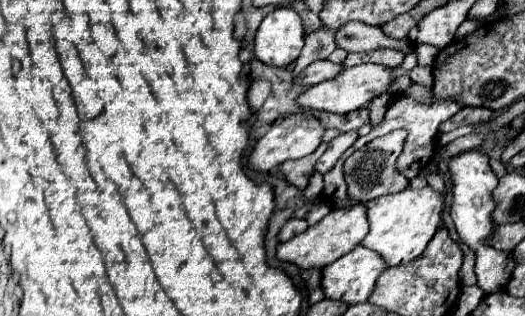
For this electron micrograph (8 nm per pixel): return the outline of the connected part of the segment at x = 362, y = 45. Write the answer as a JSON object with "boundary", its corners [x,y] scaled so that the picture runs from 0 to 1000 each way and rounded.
{"boundary":[[[682,66],[659,73],[655,92],[640,98],[640,142],[659,161],[712,161],[720,149],[743,149],[743,155],[750,149],[770,174],[785,161],[785,136],[777,123],[750,130],[750,123],[735,117],[724,85],[693,79]]]}

